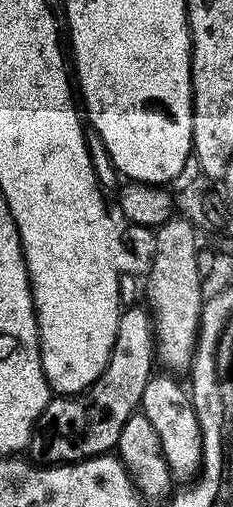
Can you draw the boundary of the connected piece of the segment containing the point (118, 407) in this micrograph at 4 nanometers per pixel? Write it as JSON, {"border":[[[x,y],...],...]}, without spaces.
{"border":[[[127,306],[123,310],[120,321],[116,325],[116,341],[112,345],[108,365],[104,373],[100,373],[98,380],[85,391],[78,392],[77,395],[64,395],[57,401],[51,401],[38,418],[36,430],[32,436],[32,447],[46,458],[43,460],[47,464],[75,463],[81,459],[91,459],[97,455],[113,452],[117,448],[120,441],[120,429],[124,429],[124,421],[128,421],[128,417],[141,408],[144,387],[148,385],[148,381],[156,371],[154,316],[145,306],[142,307]]]}

